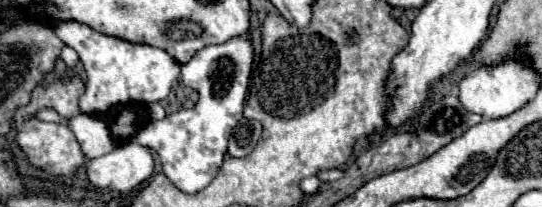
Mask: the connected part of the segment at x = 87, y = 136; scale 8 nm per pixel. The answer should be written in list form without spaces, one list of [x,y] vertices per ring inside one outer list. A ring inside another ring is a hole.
[[[41,109],[35,117],[39,117],[41,121],[61,121],[65,125],[69,125],[69,129],[75,133],[83,153],[87,159],[105,155],[109,151],[115,149],[115,143],[111,139],[111,133],[107,131],[107,123],[103,123],[103,119],[95,119],[93,115],[77,115],[71,119],[61,119],[59,115],[49,115],[51,109]]]

